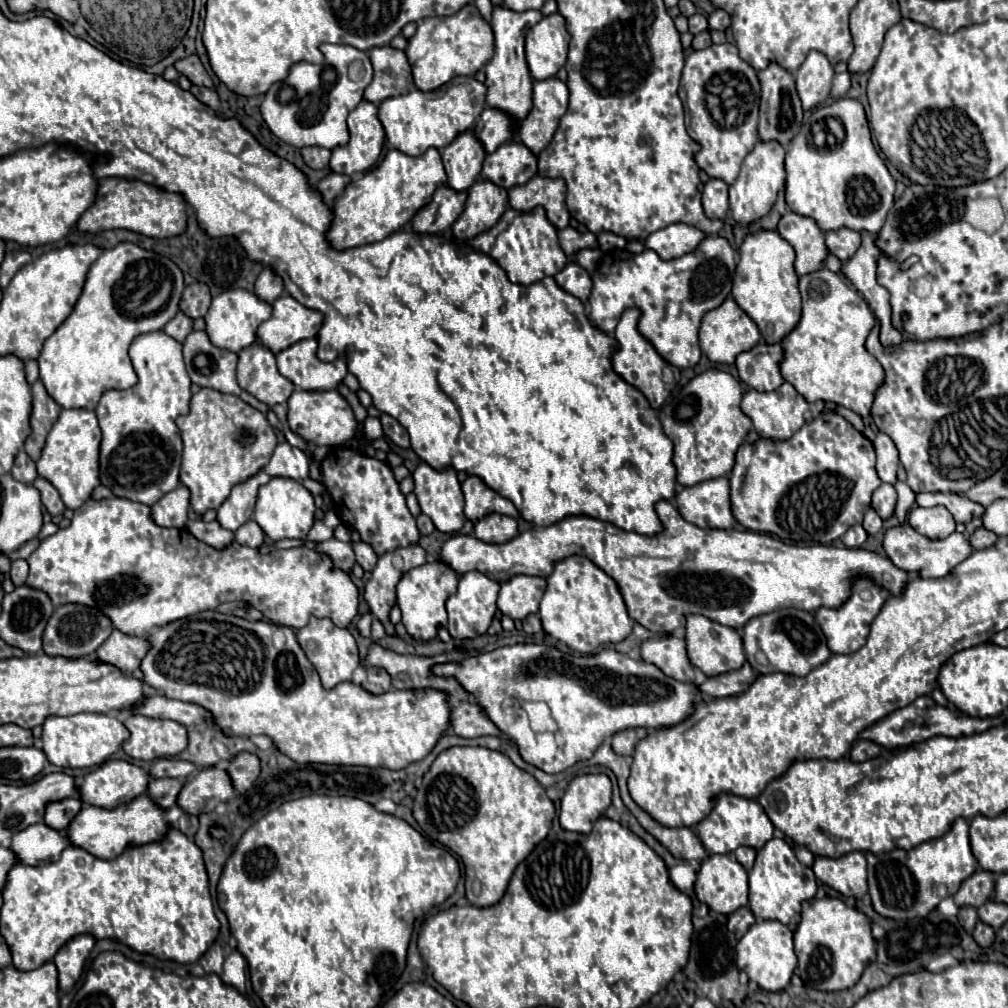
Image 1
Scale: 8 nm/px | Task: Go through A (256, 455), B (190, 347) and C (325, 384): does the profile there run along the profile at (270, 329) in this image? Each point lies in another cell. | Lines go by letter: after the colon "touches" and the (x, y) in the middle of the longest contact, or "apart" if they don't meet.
A: apart
B: apart
C: touches (294, 344)

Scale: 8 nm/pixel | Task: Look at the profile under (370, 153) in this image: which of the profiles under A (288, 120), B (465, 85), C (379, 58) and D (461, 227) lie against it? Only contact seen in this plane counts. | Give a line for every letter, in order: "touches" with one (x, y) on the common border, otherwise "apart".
A: touches (347, 128)
B: touches (381, 125)
C: touches (370, 102)
D: apart

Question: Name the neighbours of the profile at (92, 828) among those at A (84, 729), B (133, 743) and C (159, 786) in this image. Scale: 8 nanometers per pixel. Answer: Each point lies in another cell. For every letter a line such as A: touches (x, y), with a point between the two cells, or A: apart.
A: apart
B: apart
C: touches (153, 802)

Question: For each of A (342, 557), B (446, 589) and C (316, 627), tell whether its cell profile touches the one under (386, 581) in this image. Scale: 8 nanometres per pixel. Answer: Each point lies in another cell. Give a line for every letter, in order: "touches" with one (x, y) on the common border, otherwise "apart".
A: apart
B: touches (401, 575)
C: apart

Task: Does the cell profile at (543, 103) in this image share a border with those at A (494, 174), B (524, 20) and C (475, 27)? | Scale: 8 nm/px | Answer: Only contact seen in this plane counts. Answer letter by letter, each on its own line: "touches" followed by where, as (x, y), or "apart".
A: touches (526, 146)
B: touches (531, 101)
C: apart

